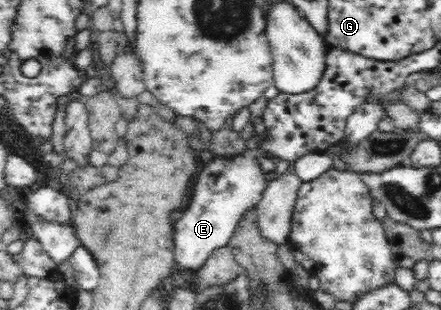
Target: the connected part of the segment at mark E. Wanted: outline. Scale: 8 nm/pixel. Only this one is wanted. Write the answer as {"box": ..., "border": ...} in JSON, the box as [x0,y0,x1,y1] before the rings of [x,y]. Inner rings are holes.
{"box":[173,150,270,273],"border":[[[247,150],[246,153],[242,153],[240,157],[234,157],[234,159],[225,161],[225,159],[214,157],[213,160],[203,164],[200,177],[196,181],[194,195],[189,199],[180,219],[177,217],[173,223],[174,262],[180,273],[198,273],[217,248],[228,246],[240,217],[260,201],[260,197],[270,181],[270,176],[265,175],[262,171],[262,166],[257,161],[258,154],[257,151]]]}

